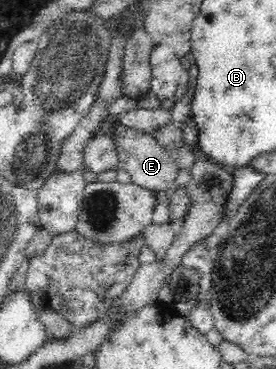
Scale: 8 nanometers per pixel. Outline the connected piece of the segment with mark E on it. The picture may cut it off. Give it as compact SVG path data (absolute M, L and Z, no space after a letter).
M117 119L106 127L105 132L111 133L115 140L115 146L117 146L117 152L119 152L117 169L127 171L131 176L131 182L152 191L155 195L165 193L169 197L169 223L172 223L177 229L180 228L189 207L191 207L191 198L189 198L187 188L179 186L175 182L180 168L177 166L177 161L171 156L171 152L165 150L155 140L154 135L136 131Z

